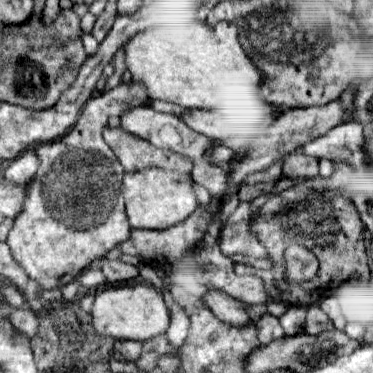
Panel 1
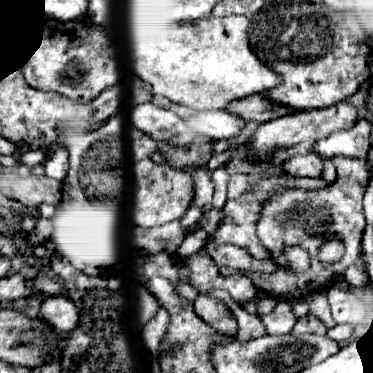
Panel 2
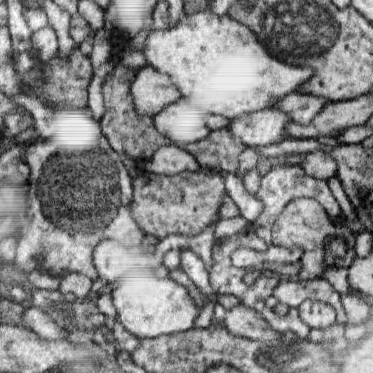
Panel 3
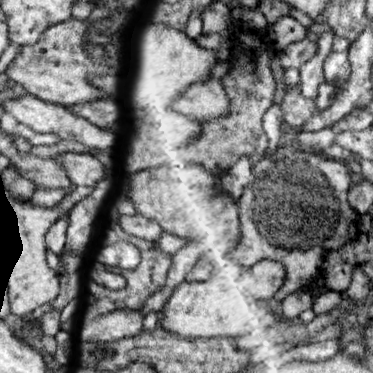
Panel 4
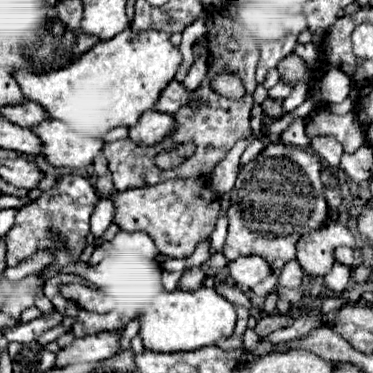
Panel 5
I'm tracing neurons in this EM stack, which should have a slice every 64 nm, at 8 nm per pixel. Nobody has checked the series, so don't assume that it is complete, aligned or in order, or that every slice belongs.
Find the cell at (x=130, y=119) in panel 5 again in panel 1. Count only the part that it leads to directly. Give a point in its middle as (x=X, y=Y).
(x=188, y=64)

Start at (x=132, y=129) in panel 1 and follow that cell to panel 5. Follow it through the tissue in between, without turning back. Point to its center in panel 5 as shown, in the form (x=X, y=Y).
(x=154, y=126)

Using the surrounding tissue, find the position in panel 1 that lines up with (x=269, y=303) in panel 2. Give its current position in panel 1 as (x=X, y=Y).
(x=283, y=303)

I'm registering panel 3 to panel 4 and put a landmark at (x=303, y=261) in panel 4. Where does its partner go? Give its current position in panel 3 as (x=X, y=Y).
(x=74, y=241)

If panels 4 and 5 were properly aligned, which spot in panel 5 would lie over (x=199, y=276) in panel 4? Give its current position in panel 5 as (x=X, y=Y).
(x=184, y=289)

